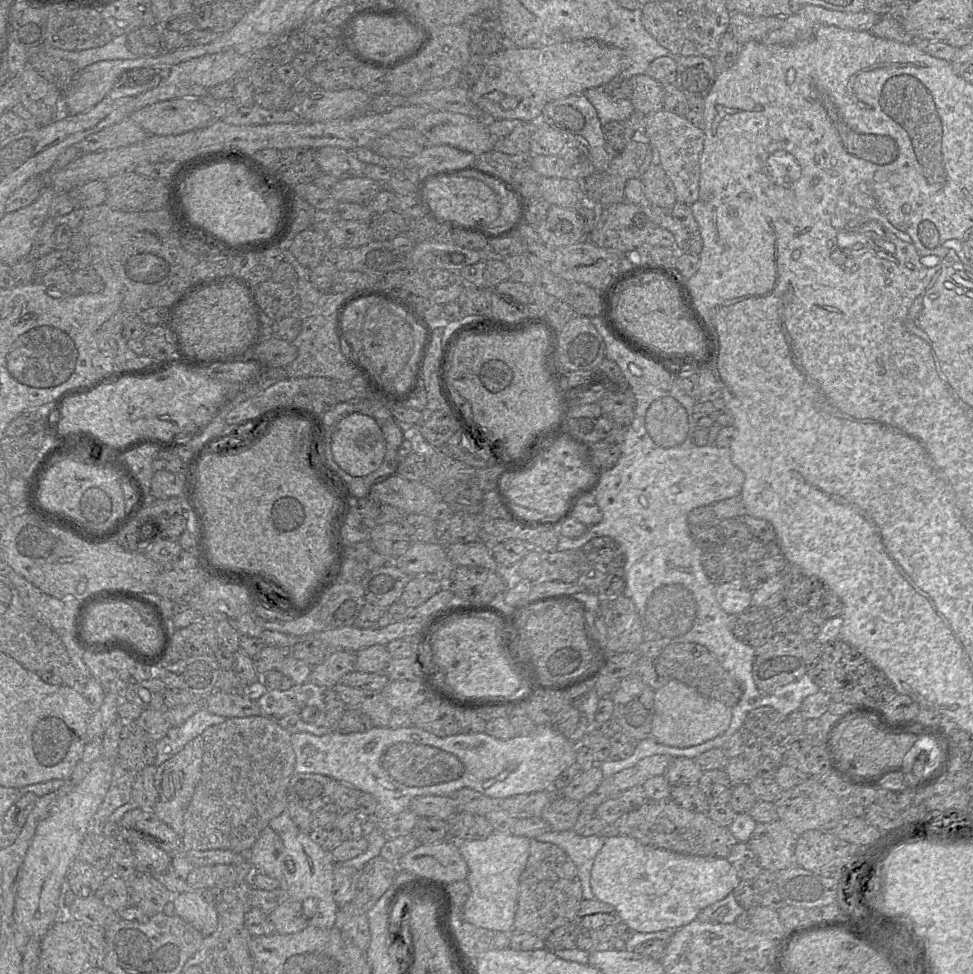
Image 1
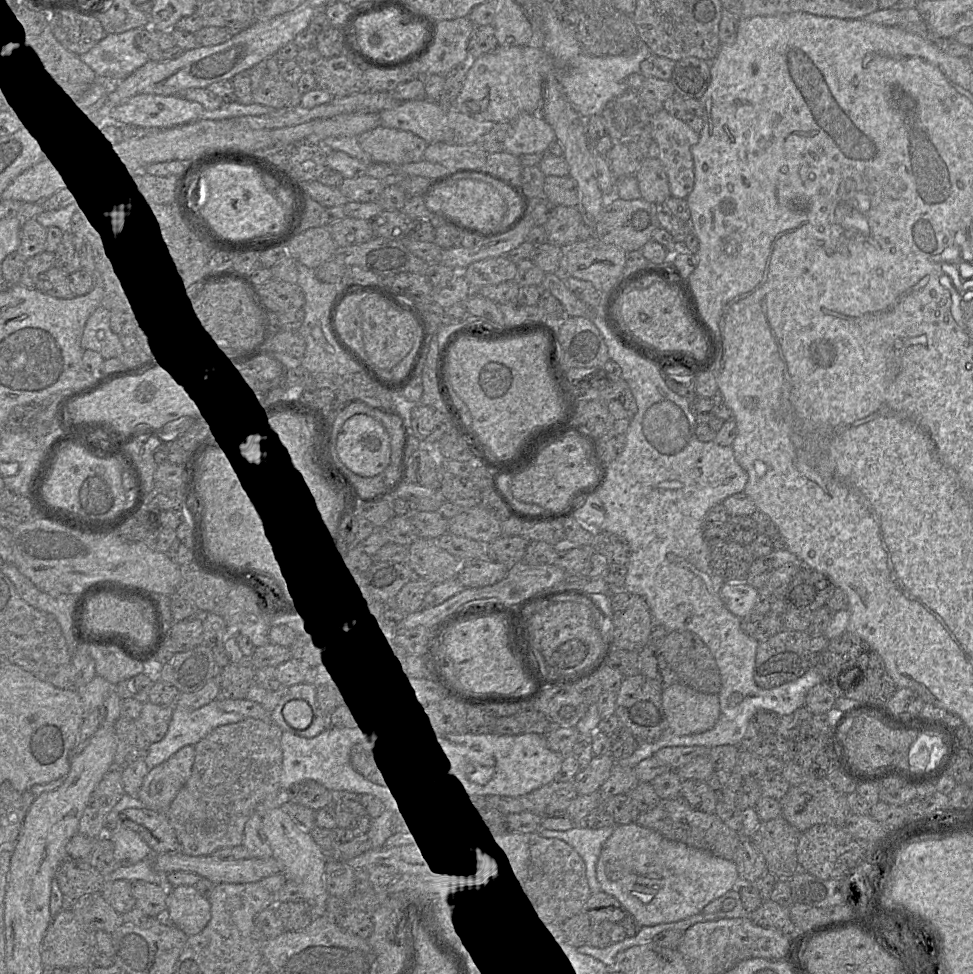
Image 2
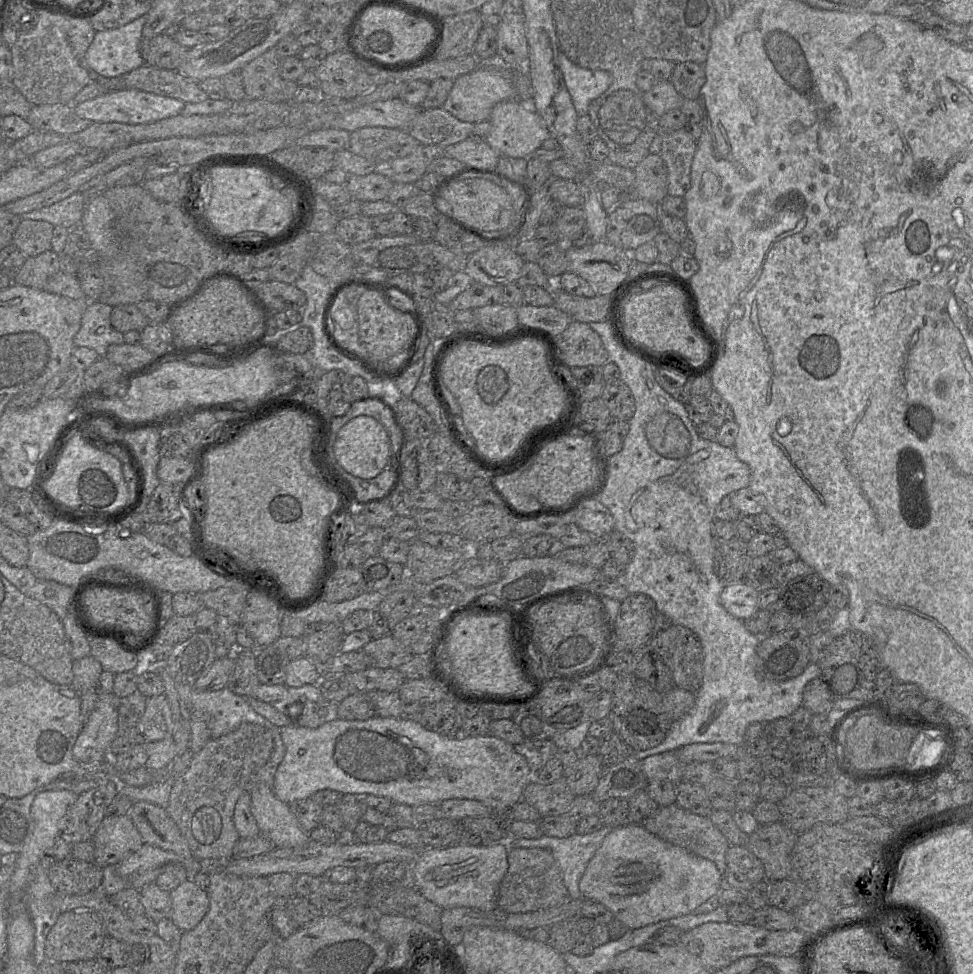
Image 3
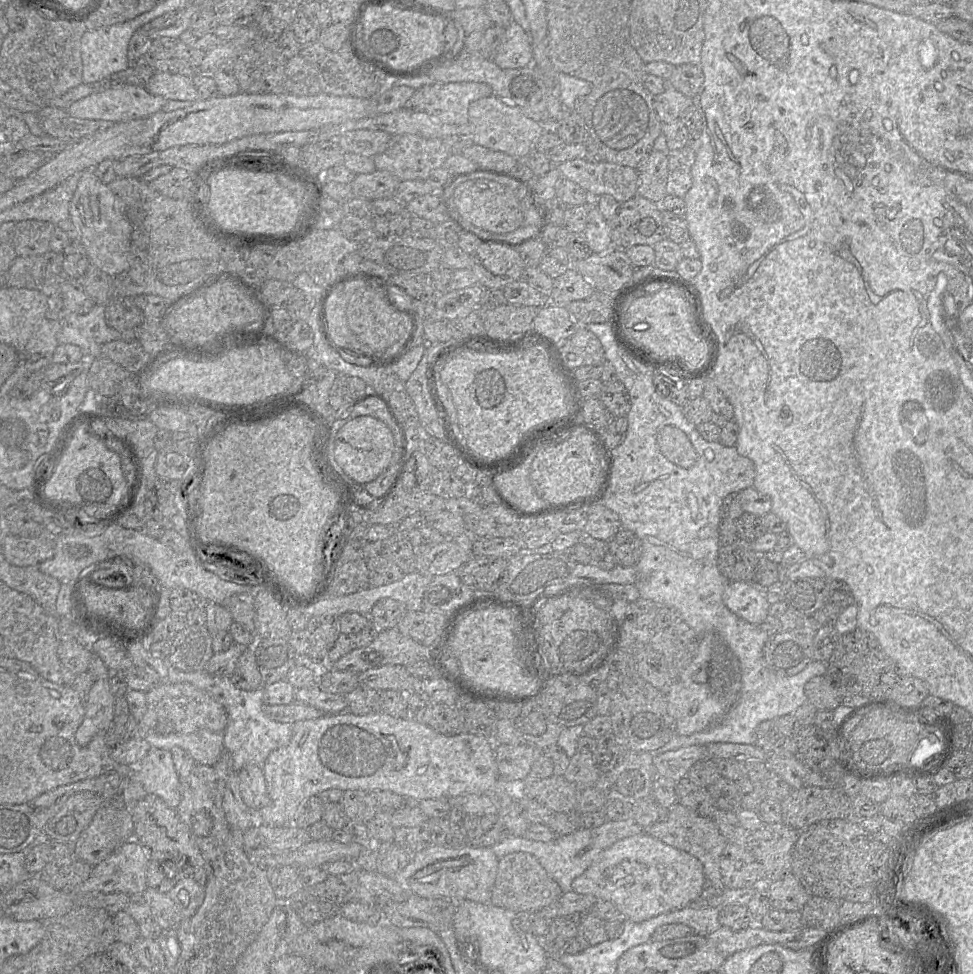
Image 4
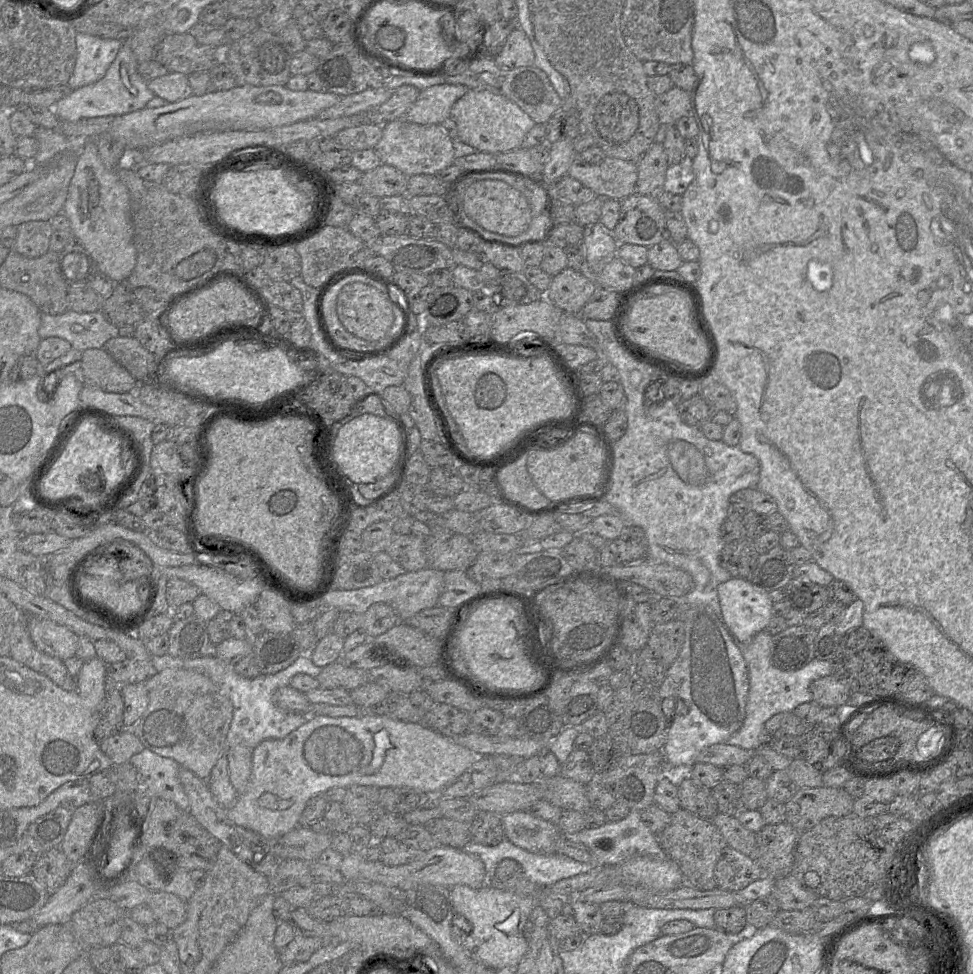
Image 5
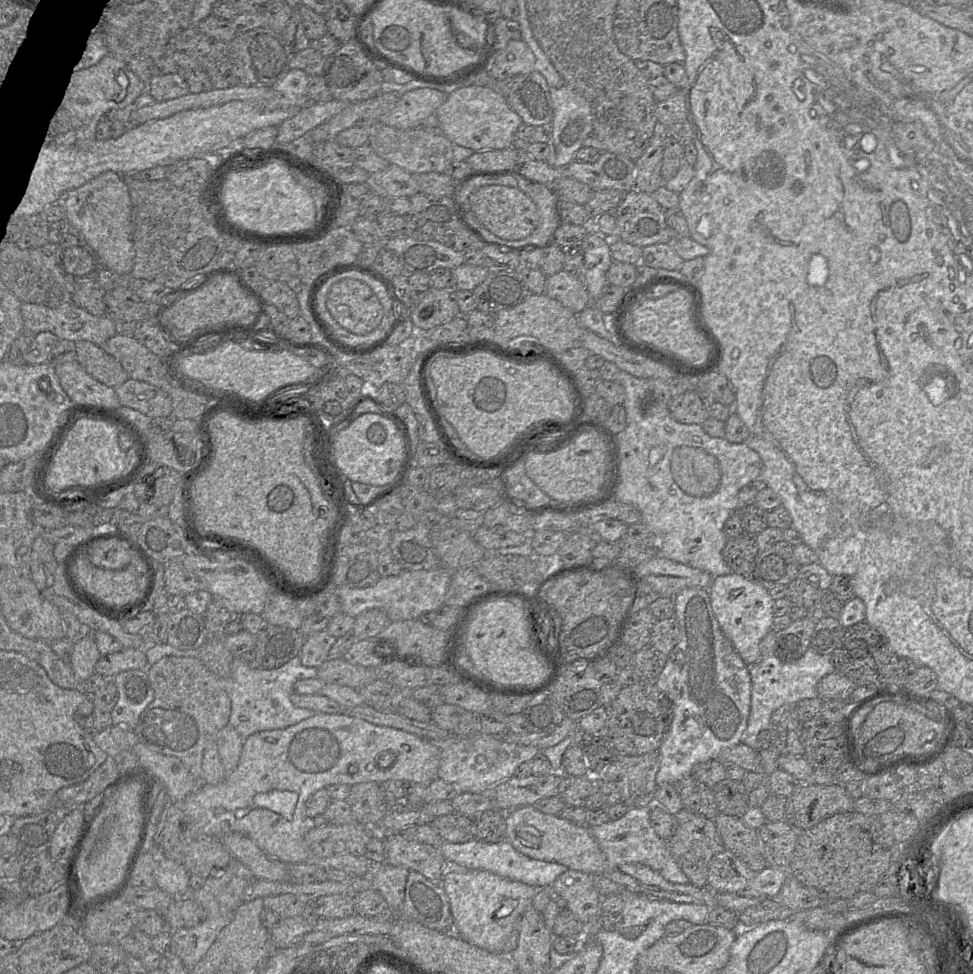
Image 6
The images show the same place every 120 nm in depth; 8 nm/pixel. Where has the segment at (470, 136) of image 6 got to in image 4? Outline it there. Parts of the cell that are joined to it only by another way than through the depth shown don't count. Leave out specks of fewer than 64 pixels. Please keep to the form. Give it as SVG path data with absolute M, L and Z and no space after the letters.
M493 94L470 104L468 122L472 126L473 143L517 159L525 159L535 149L535 142L544 131L542 124L528 117L519 107Z

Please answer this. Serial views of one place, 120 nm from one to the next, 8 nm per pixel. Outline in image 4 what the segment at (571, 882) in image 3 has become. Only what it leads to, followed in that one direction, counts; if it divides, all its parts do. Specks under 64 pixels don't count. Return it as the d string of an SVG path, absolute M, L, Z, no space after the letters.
M633 819L606 820L596 828L579 828L568 835L557 835L550 842L534 841L525 836L509 835L492 848L500 860L514 852L525 852L533 855L544 868L548 876L561 888L563 893L572 891L572 882L594 862L598 855L615 842L640 834L644 831Z

